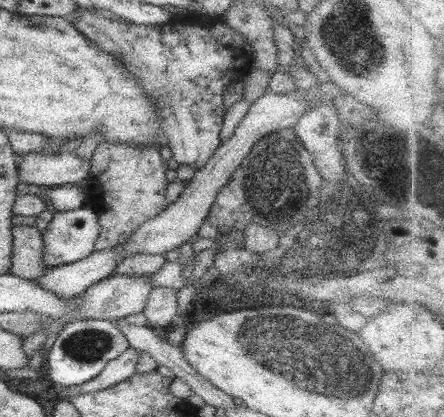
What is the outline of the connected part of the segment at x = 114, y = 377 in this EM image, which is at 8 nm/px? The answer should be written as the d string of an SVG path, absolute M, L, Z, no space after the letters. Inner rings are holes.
M127 348L117 359L107 363L98 377L76 387L58 388L60 399L70 399L83 393L96 393L97 391L111 388L121 381L130 379L137 371L139 354L141 352L137 349Z

